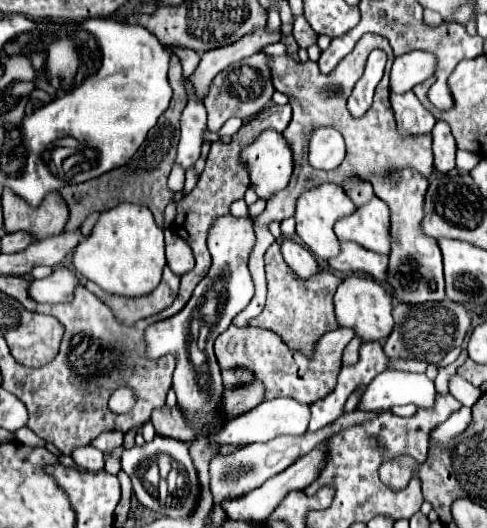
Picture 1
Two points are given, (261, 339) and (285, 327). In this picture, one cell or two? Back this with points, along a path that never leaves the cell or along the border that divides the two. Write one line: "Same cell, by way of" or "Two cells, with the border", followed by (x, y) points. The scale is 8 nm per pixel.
Two cells, with the border (248, 325), (272, 330), (282, 338), (282, 341), (287, 346), (306, 355), (312, 355), (315, 344), (324, 334)

